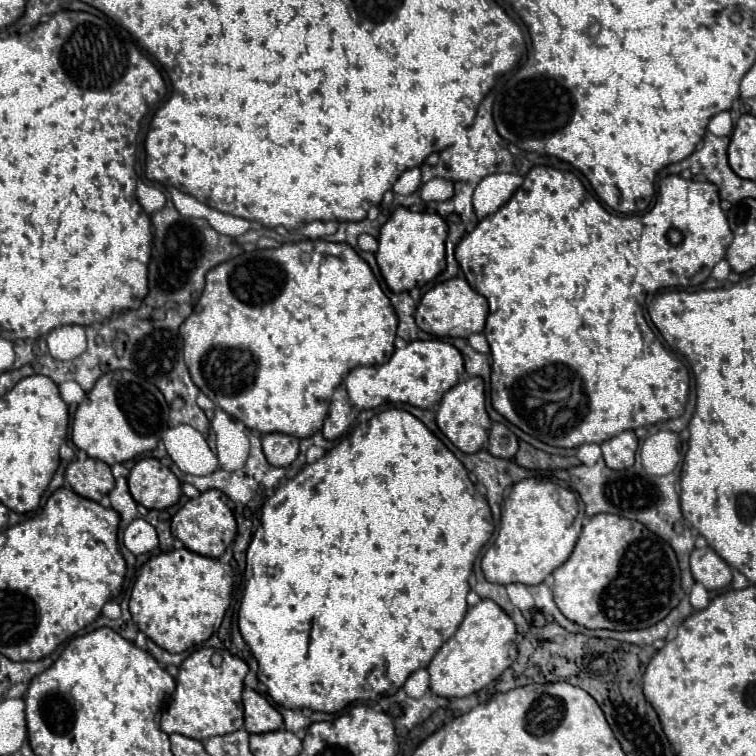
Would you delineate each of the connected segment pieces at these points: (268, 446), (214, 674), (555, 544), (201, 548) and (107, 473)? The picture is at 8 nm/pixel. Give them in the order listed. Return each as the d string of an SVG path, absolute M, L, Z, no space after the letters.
M263 434L261 442L271 466L289 466L299 454L299 438L289 434Z
M201 648L193 652L179 668L175 677L176 689L169 708L161 716L161 730L165 734L183 734L195 740L207 740L211 736L231 734L243 728L243 678L249 666L227 650L221 650L223 662L213 666L211 656L215 648Z
M525 478L517 482L502 505L501 530L493 546L481 560L483 574L495 584L541 584L557 566L561 566L581 534L583 502L579 496L549 480Z
M207 490L199 498L189 500L175 516L171 524L171 532L189 548L191 552L209 556L209 558L219 558L225 548L235 540L237 536L237 522L227 506L227 496L219 490Z
M87 458L85 462L73 460L65 470L65 480L79 496L95 502L101 502L101 498L115 486L111 468L95 458Z

